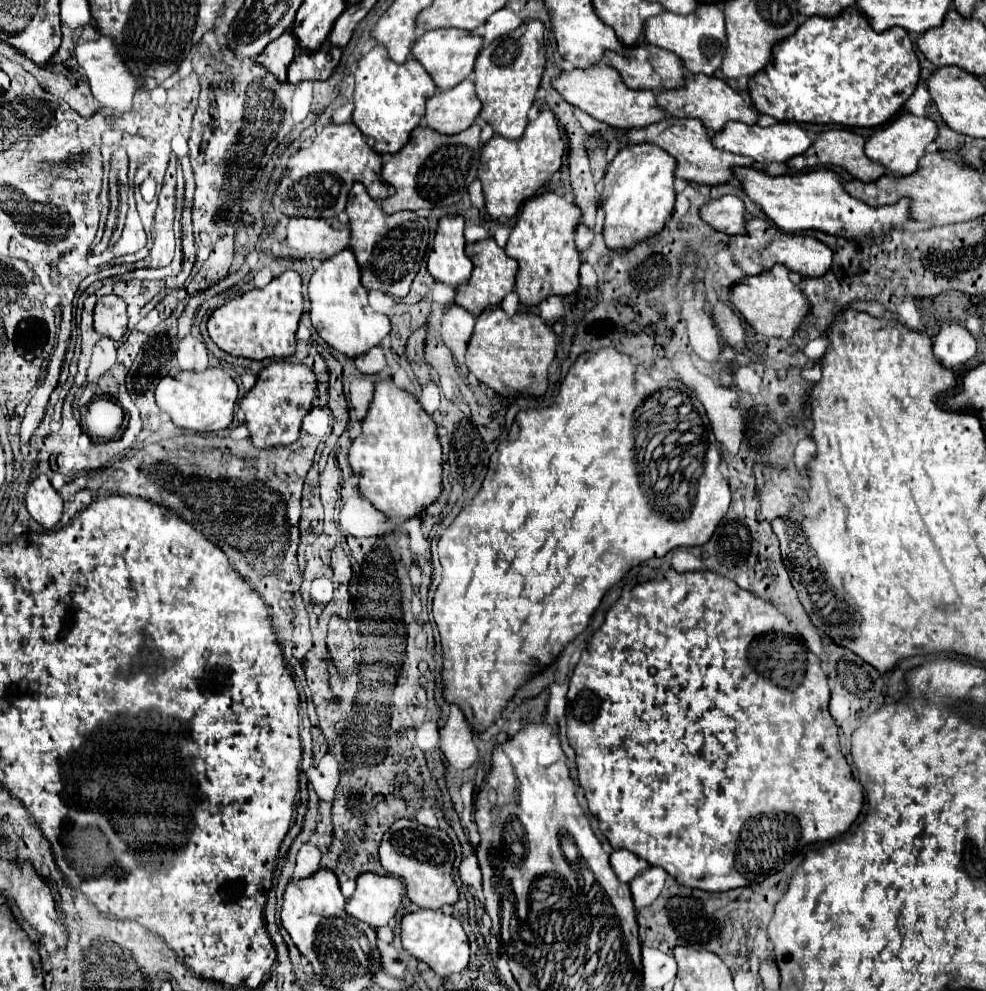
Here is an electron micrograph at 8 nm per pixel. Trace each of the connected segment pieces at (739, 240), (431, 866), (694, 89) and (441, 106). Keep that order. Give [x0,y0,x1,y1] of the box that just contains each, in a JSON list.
[[728,219,832,277],[380,819,458,909],[656,73,758,133],[426,79,482,135]]

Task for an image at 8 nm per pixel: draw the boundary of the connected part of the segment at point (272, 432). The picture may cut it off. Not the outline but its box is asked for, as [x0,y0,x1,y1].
[238,363,316,449]

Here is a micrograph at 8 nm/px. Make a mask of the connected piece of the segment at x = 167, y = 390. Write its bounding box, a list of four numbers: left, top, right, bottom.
[156,369,238,431]

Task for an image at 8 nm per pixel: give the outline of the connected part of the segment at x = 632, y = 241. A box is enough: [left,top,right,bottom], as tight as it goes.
[602,145,676,249]

